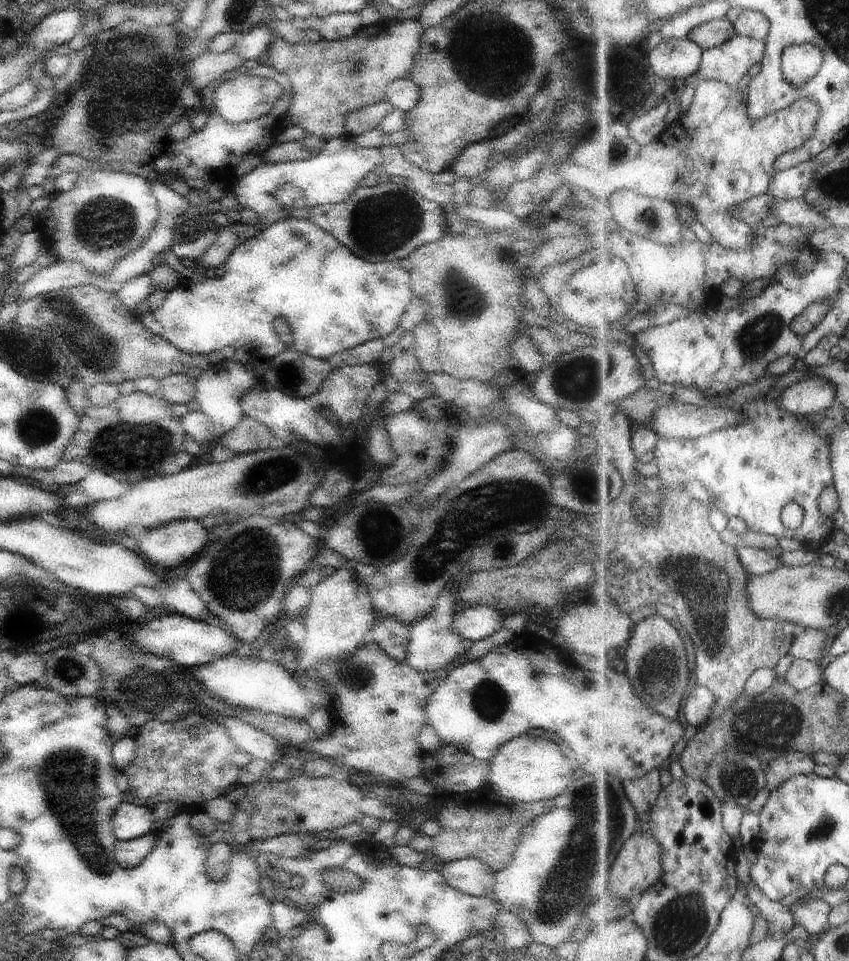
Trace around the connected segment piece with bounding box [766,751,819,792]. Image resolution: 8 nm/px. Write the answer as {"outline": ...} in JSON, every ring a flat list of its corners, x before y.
{"outline":[[802,751,792,752,785,757,766,765,768,788,770,791,778,790,789,778,796,775,809,775,816,770,819,762,812,754]]}

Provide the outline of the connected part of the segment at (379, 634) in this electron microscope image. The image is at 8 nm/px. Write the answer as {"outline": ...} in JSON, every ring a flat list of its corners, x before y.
{"outline":[[380,617,373,628,377,645,394,660,407,662,407,646,411,628,403,622,390,617]]}

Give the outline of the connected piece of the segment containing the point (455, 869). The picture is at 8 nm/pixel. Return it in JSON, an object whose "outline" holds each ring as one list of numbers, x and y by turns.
{"outline":[[479,858,450,861,442,866,441,873,450,886,466,894,475,897,493,896,496,873]]}

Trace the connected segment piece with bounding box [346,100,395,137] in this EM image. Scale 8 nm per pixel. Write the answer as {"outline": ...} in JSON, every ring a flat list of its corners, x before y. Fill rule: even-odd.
{"outline":[[386,100,351,112,346,117,349,134,359,137,368,131,382,132,382,121,394,110,392,103]]}

